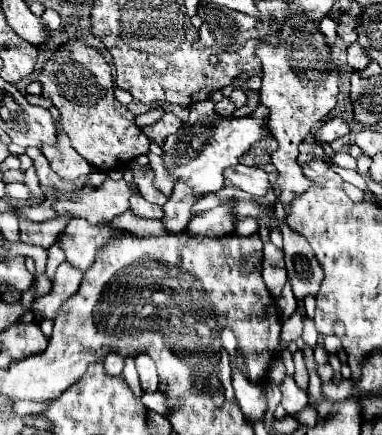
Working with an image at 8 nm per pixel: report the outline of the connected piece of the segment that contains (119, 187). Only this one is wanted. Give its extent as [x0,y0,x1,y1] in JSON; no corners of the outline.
[55,179,141,225]

